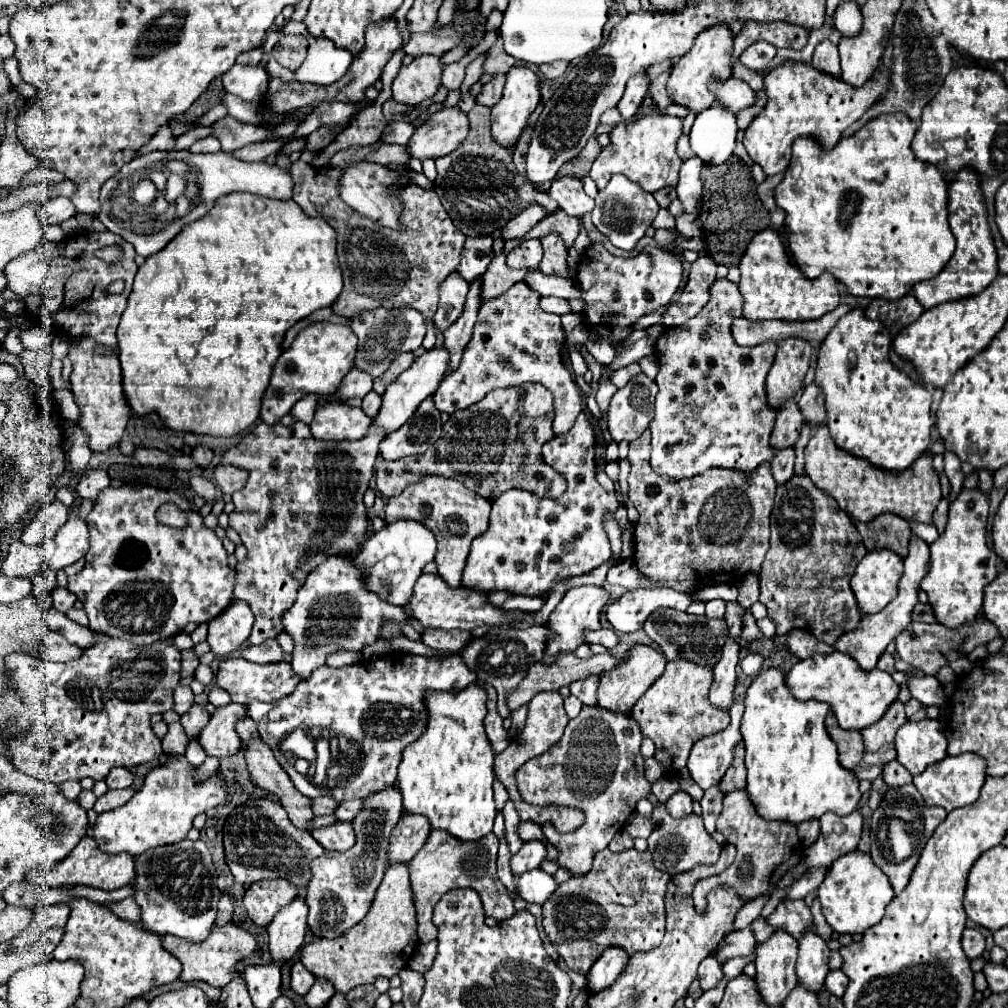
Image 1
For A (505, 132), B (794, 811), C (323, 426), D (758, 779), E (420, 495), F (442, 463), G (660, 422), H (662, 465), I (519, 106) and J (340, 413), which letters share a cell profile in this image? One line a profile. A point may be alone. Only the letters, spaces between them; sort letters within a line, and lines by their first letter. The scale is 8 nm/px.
A I
B D
C J
E
F
G H

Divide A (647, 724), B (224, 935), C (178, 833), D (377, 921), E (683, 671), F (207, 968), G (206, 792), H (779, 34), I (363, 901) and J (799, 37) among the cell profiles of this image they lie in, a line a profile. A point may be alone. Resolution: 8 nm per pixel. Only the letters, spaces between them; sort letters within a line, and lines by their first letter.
A E
B F
C G
D
H J
I

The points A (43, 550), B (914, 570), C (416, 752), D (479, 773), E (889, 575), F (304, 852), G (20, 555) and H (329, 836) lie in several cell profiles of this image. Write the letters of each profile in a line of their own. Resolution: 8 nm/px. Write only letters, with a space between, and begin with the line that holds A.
A G
B
C D
E
F
H

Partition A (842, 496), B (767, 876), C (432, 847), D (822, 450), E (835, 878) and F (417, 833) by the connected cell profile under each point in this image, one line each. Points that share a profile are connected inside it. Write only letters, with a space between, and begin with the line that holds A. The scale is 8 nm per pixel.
A D
B
C
E
F

